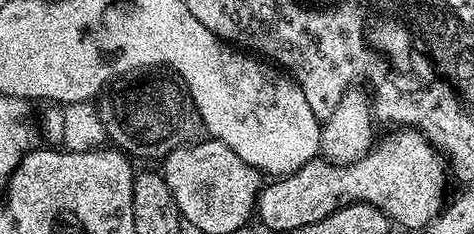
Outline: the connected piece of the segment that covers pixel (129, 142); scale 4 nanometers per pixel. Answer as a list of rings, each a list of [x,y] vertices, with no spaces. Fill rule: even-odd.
[[[146,72],[141,76],[131,77],[129,80],[119,80],[107,86],[96,102],[100,120],[103,122],[103,128],[106,129],[107,139],[117,149],[135,159],[138,157],[162,160],[176,148],[193,146],[194,143],[201,142],[204,138],[202,117],[192,96],[177,77],[165,78],[162,74],[165,73]]]

